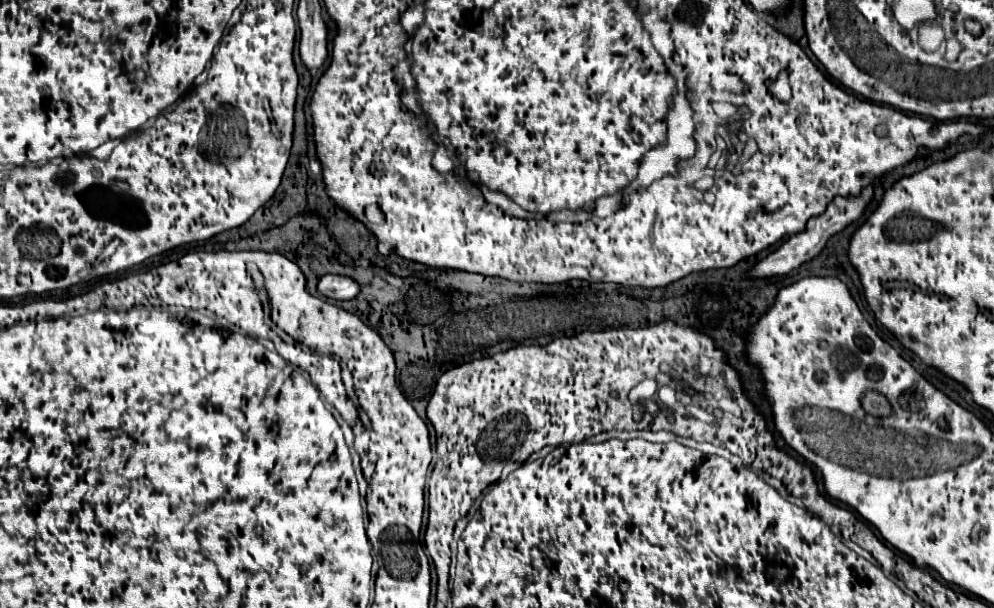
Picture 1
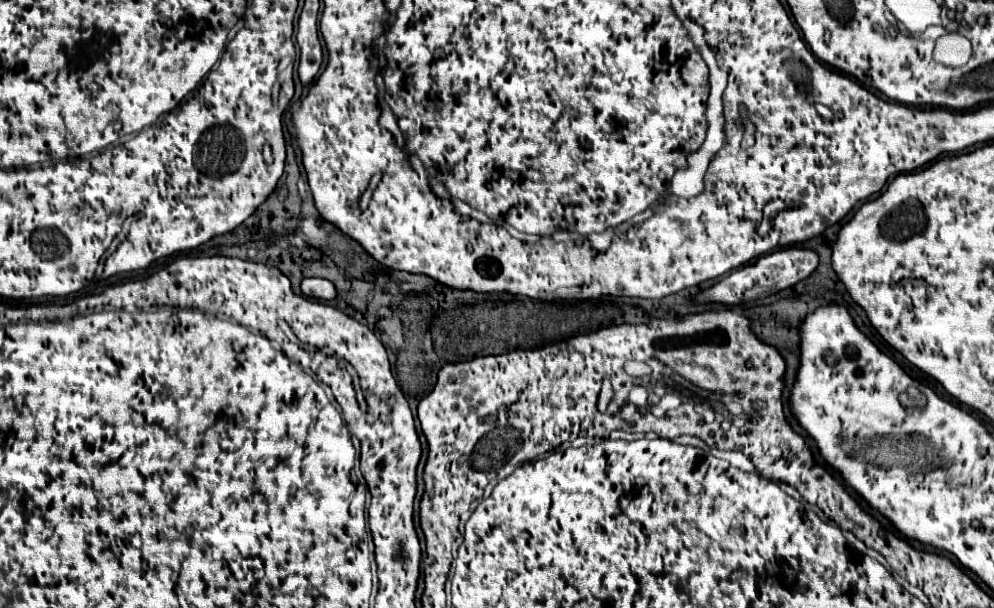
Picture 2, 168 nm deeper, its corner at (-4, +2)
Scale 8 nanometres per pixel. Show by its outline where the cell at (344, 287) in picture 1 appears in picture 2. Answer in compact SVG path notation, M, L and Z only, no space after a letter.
M304 278L302 292L310 298L320 298L320 300L334 300L338 294L336 286L326 278Z

